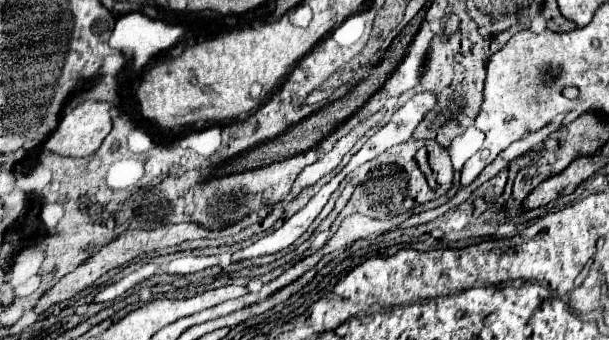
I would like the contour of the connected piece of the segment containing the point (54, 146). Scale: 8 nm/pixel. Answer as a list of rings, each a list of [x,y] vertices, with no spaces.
[[[84,100],[78,104],[72,112],[66,112],[58,124],[58,128],[50,134],[44,148],[48,148],[54,154],[60,156],[90,156],[96,152],[102,144],[102,140],[112,130],[112,118],[110,118],[110,102],[98,102],[98,100]]]

